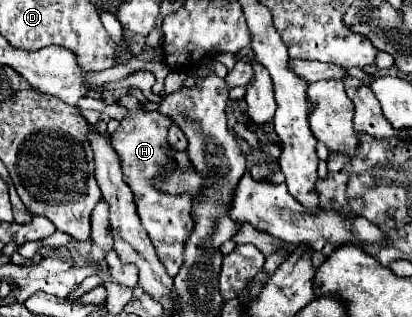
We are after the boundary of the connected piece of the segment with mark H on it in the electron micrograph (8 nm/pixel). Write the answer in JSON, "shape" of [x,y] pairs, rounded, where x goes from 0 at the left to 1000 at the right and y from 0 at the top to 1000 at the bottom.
{"shape":[[[303,300],[284,319],[289,331],[308,338],[313,369],[303,369],[284,413],[269,426],[269,457],[289,489],[294,527],[299,527],[299,558],[303,577],[318,590],[323,615],[328,615],[328,647],[333,647],[333,678],[376,779],[376,798],[386,811],[386,823],[400,836],[405,861],[415,874],[425,874],[434,861],[434,842],[444,836],[444,767],[454,767],[454,741],[464,741],[464,716],[468,716],[468,691],[464,691],[464,615],[439,615],[439,621],[420,621],[420,615],[400,615],[386,609],[371,590],[371,558],[396,539],[400,527],[415,527],[420,508],[405,489],[410,457],[405,457],[405,407],[420,388],[415,375],[405,375],[400,363],[391,363],[386,350],[347,350],[342,325],[318,306]]]}

